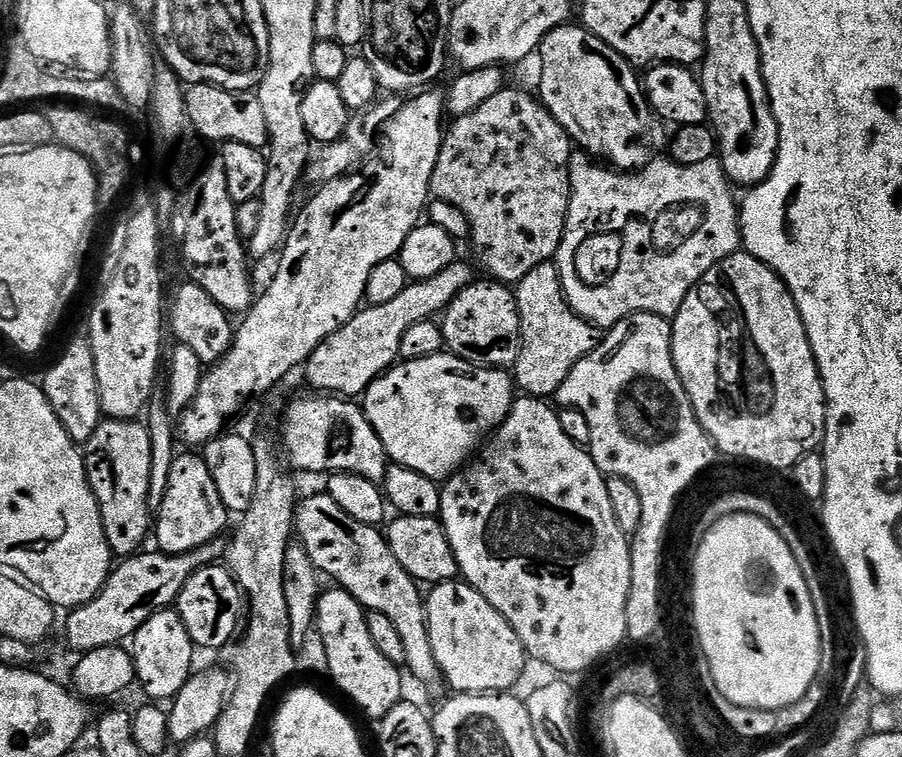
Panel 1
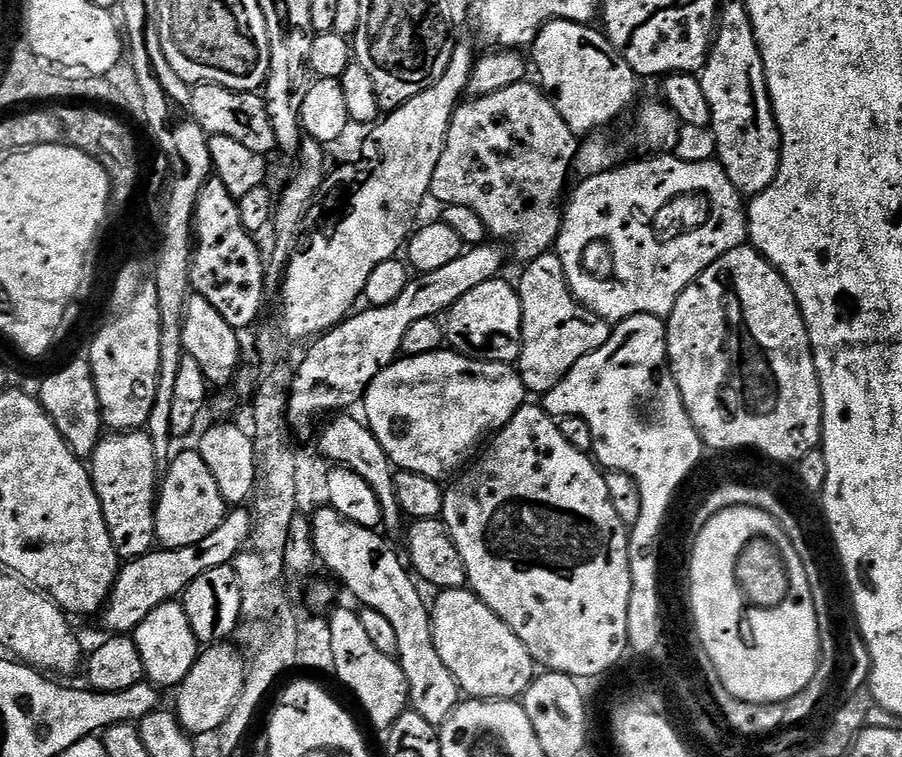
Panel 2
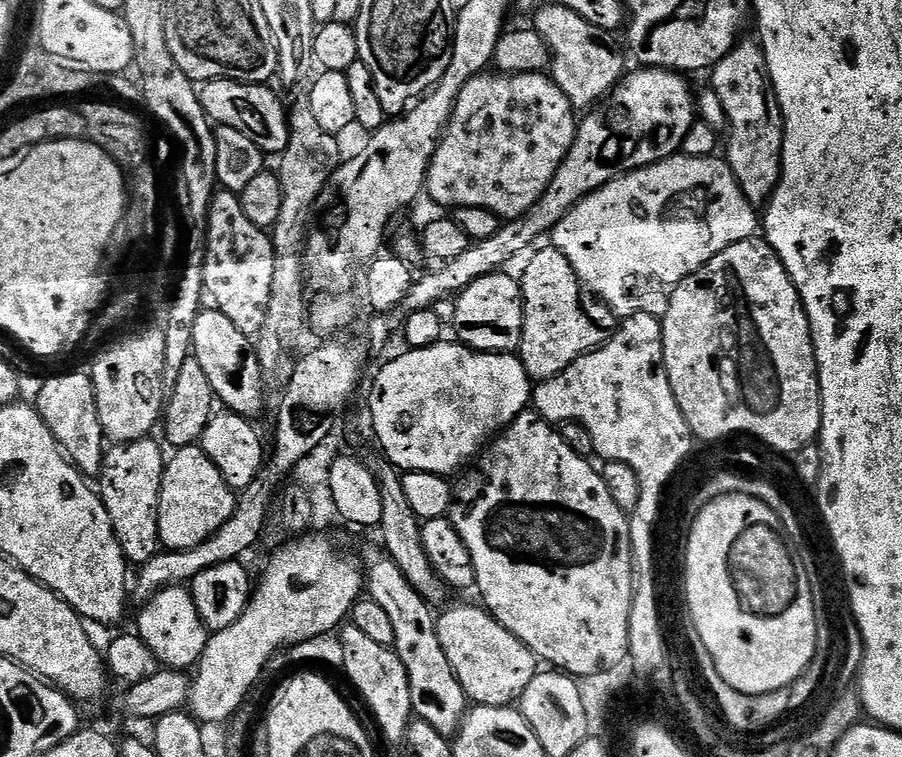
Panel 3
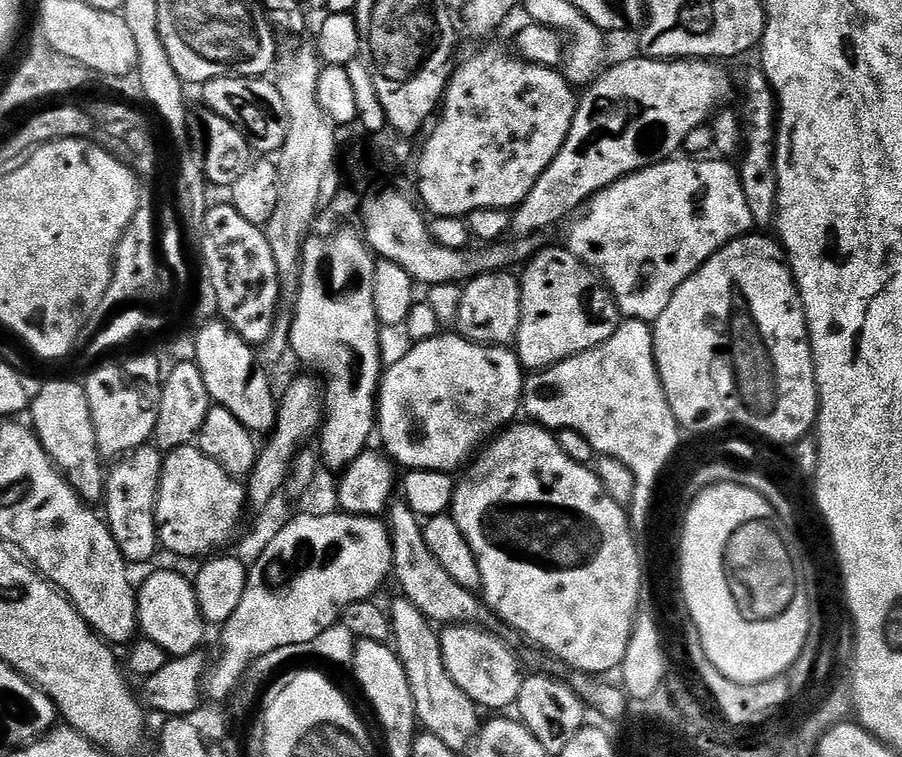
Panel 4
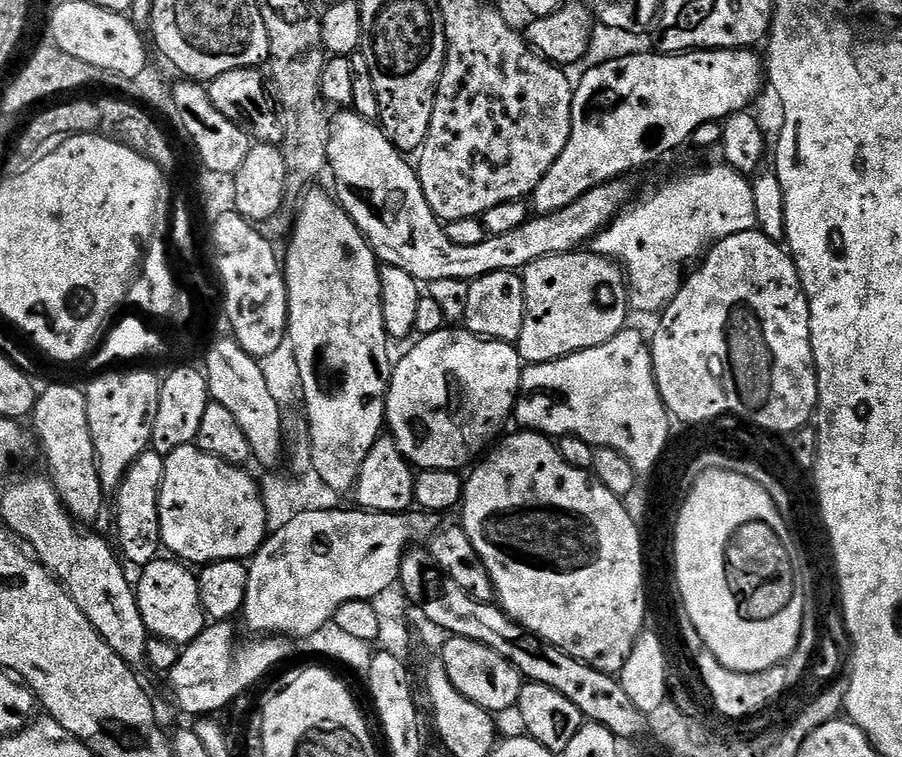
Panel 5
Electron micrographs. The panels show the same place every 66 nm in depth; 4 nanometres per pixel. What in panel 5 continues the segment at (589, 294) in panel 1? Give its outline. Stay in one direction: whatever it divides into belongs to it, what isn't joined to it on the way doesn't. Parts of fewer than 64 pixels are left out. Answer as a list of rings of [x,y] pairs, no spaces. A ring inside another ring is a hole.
[[[718,164],[706,170],[692,172],[665,188],[649,194],[645,200],[629,203],[620,215],[607,228],[596,233],[590,241],[591,251],[598,256],[607,256],[620,265],[628,290],[628,303],[631,311],[653,312],[659,314],[676,297],[682,283],[679,264],[692,260],[696,256],[696,244],[704,240],[704,232],[709,241],[725,240],[727,236],[750,232],[756,228],[754,214],[754,190],[752,180],[743,176],[725,164]]]

